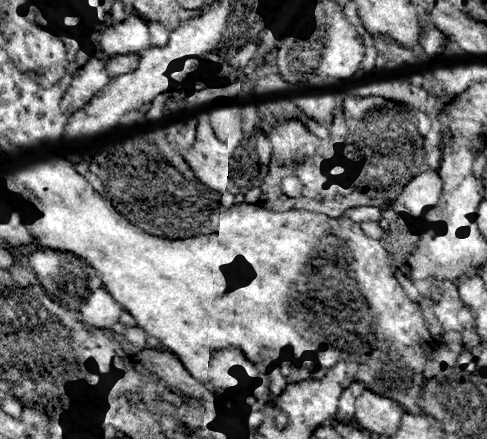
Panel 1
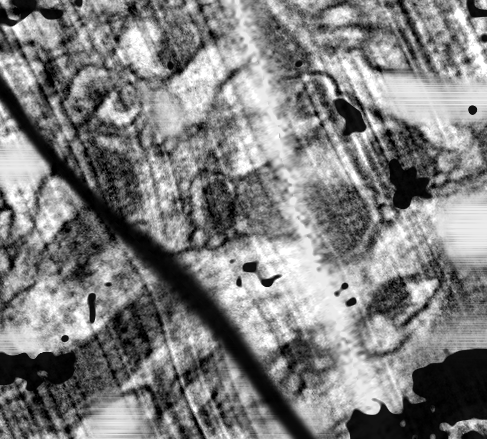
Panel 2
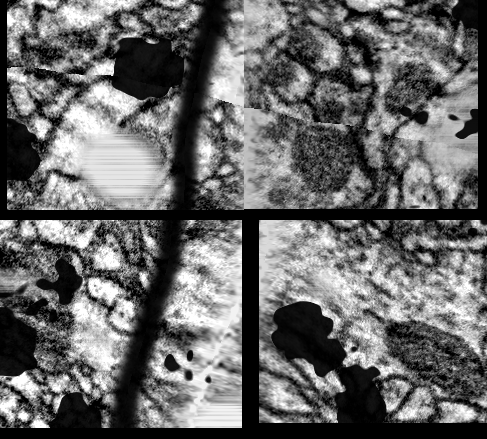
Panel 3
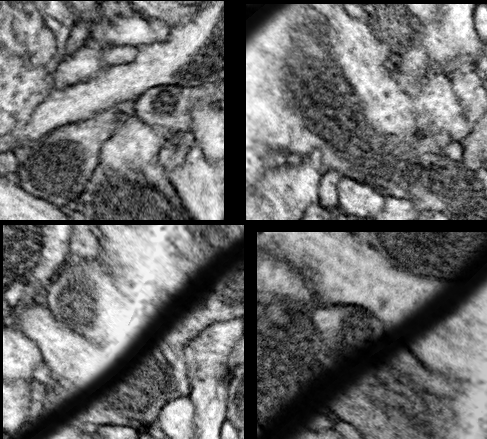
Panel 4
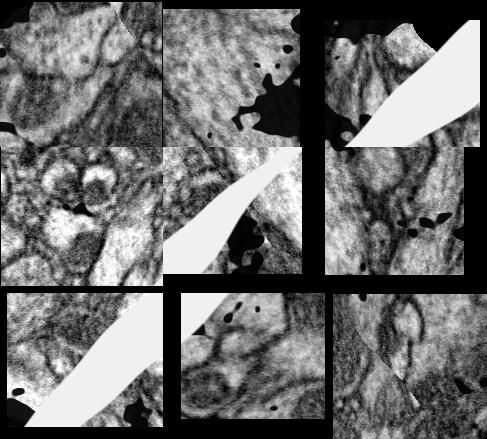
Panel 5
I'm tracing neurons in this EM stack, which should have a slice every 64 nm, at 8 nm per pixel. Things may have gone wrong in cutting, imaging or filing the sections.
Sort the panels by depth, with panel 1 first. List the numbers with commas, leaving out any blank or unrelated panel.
1, 4, 2, 5, 3

